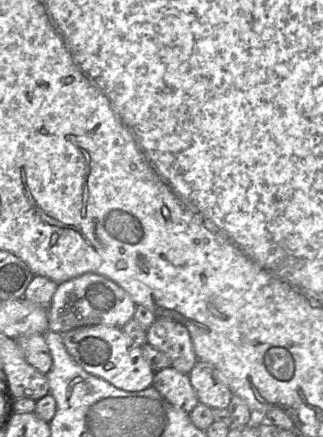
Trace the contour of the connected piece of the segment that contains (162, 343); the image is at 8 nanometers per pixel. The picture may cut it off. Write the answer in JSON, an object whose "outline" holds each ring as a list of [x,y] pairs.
{"outline":[[[157,317],[147,330],[147,344],[163,351],[176,370],[189,374],[198,357],[190,333],[183,324],[165,317]]]}

